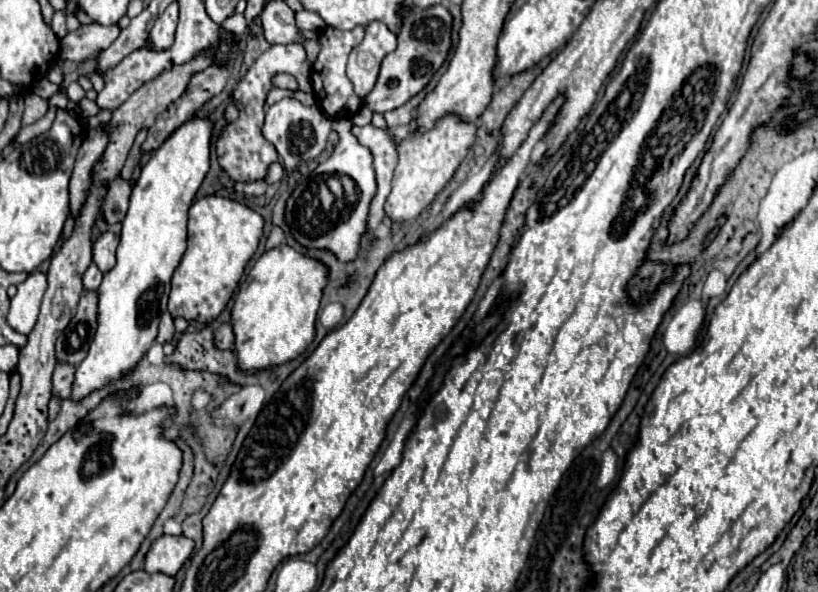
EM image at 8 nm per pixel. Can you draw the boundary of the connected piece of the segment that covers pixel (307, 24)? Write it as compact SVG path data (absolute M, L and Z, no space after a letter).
M296 11L294 19L296 19L298 29L302 29L302 31L322 31L326 27L324 21L320 19L320 15L316 15L312 11Z

